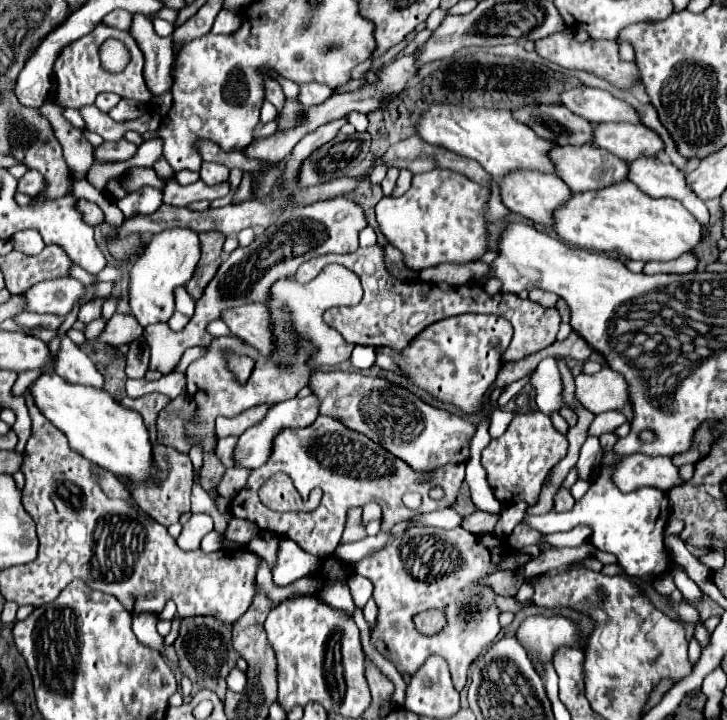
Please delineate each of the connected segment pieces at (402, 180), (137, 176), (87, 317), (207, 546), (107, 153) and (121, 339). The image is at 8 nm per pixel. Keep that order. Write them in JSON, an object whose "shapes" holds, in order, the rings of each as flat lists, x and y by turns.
{"shapes":[[[409,170,401,172,401,174,399,174,399,180,397,180,397,184,395,184,393,196,401,196,401,194,405,194,405,192,409,190,409,186,411,186,411,178,413,178,413,174,411,174]],[[131,168,131,182,127,182,127,186,131,186,131,190,141,190,143,186,151,186,157,190,163,190,167,184,167,180,159,178,157,172,153,168]],[[101,298,97,301,91,301,85,304,79,311,78,320,87,324,95,318,98,318,102,313,102,305,104,301,105,299]],[[209,532,205,538,203,538,203,552,215,552,217,548,221,548,221,536,219,532]],[[117,140,117,142,103,142,101,146,95,148,95,160,105,162,105,160,127,160,131,154,135,154,137,146,127,140]],[[115,312,111,316,111,320,107,322,103,334,95,340,105,342,105,344,113,344,113,346,121,346,121,344,129,344,131,340,139,338,141,334,143,334,143,328,137,324,137,320,131,314]]]}

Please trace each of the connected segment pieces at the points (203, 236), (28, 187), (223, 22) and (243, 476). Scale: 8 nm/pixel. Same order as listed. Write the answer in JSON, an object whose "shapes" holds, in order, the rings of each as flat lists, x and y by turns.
{"shapes":[[[201,232,199,242,201,242,201,260,195,270,195,278,191,278,191,282,187,284,187,292,191,294,193,300,201,298,205,286,215,276,221,264,221,246,225,242,225,236,219,232]],[[27,170,27,174,17,184,17,192,33,198,35,194,39,194,39,190,43,190,43,176,37,170]],[[221,10,215,18,215,24,211,28,211,34,233,34,239,28,241,12,237,10]],[[231,468,231,470,225,470,225,474,223,474,223,478,221,478,219,486,217,486,219,494,225,496,225,498,233,498,245,486,245,482,251,476,251,472,253,470,249,470,249,468]]]}

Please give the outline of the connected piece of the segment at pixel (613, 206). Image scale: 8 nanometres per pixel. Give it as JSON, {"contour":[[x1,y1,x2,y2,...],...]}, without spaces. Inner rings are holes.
{"contour":[[623,180,615,186,607,186,597,192,583,192,575,194,571,202,563,204,559,210,555,210,555,232,569,244,581,246,587,250,599,250,599,252,617,252,623,256,629,256,631,260,675,260,685,252,693,252,707,236,703,232,703,226,685,210,685,206,675,198,651,198,643,194,633,182]]}

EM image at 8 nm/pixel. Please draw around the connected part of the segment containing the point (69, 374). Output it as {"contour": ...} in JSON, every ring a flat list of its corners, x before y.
{"contour":[[67,336,61,338,61,348,57,352,57,374,69,384,83,384,97,390,103,390,105,384,89,356]]}

